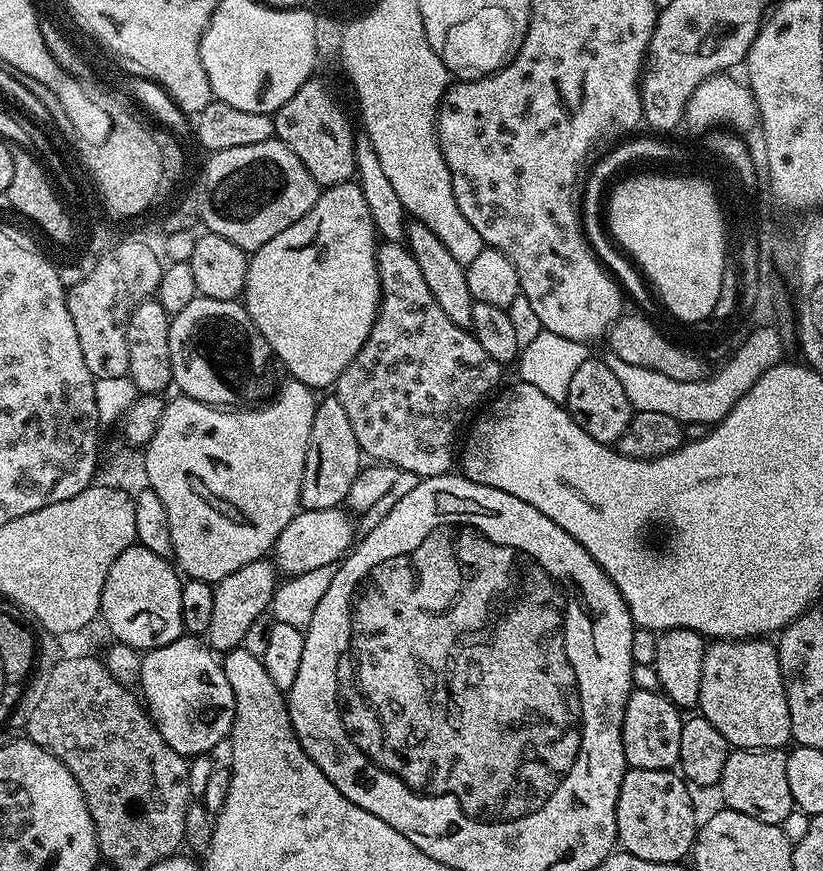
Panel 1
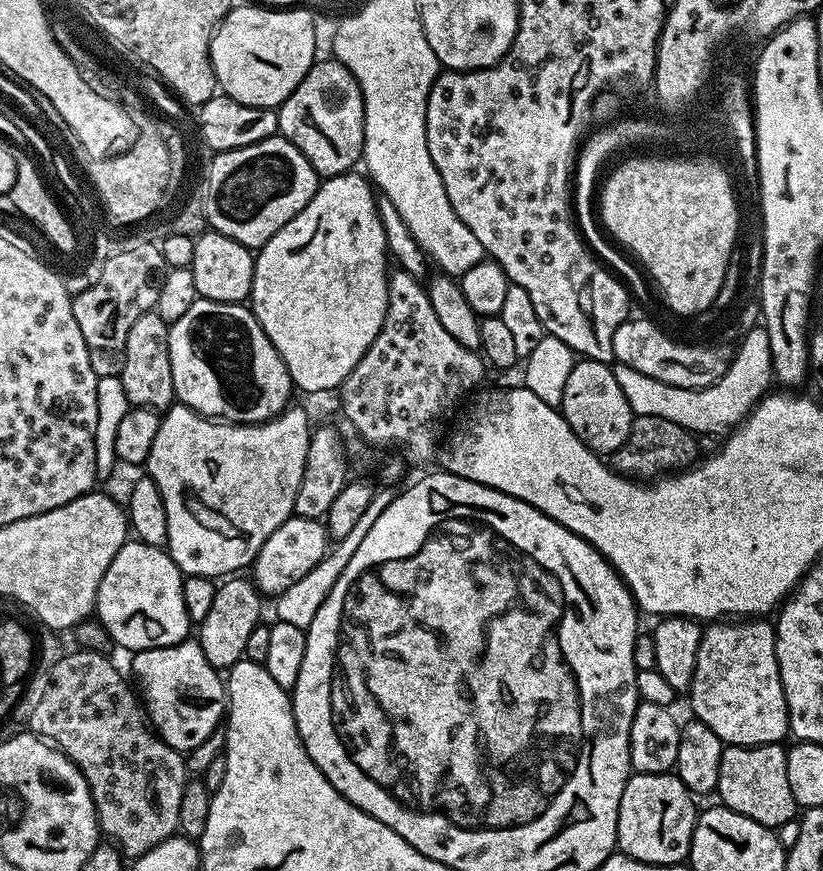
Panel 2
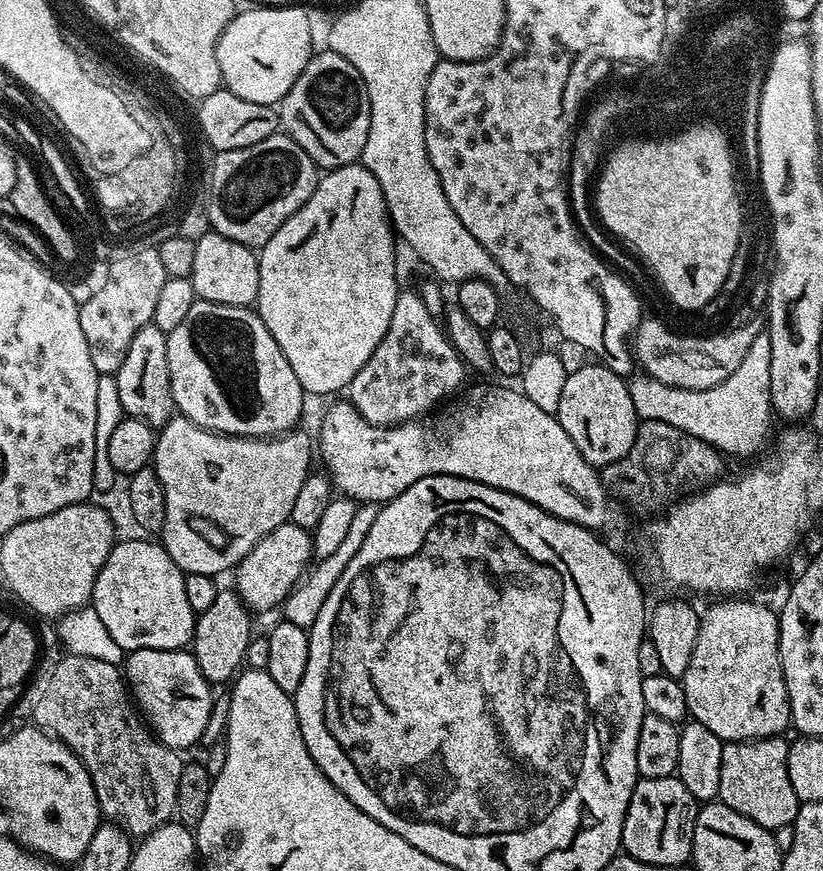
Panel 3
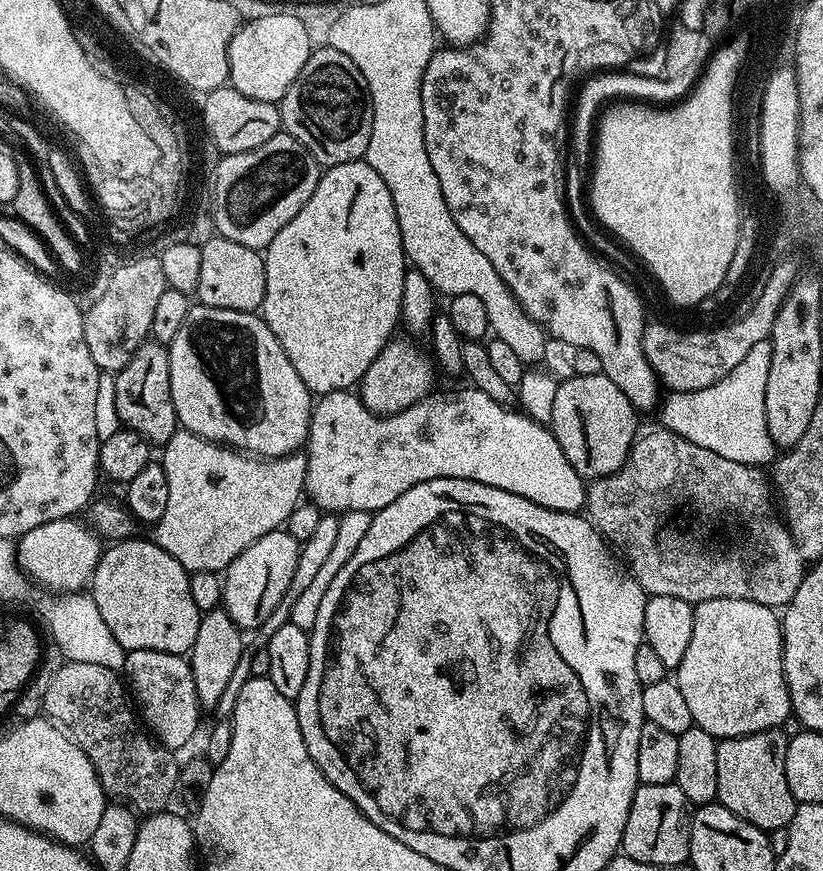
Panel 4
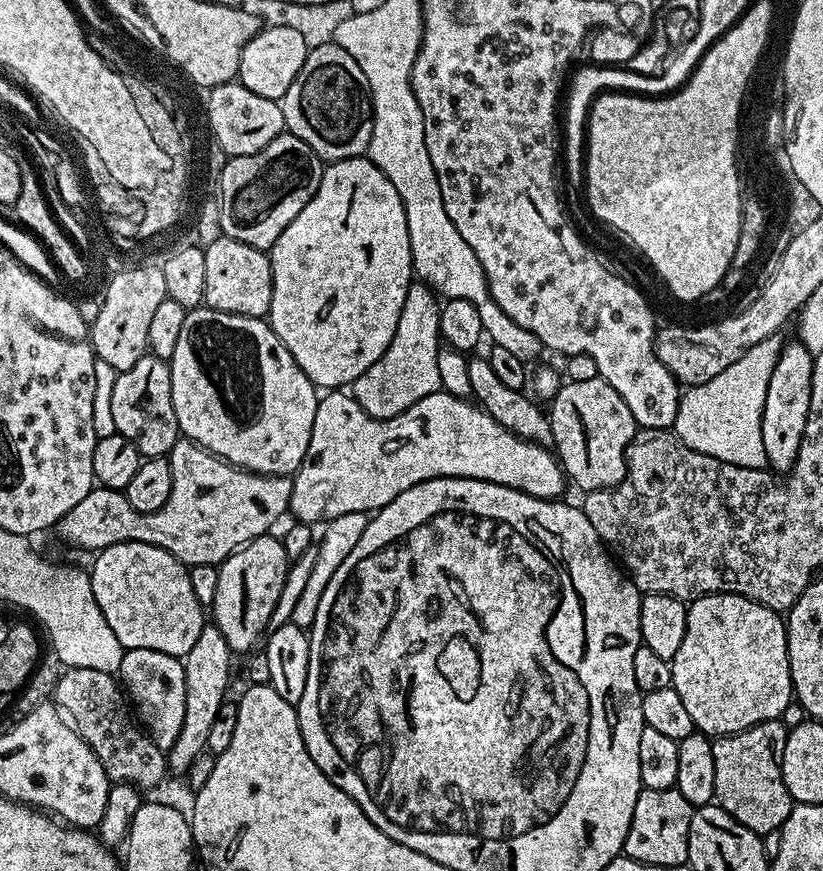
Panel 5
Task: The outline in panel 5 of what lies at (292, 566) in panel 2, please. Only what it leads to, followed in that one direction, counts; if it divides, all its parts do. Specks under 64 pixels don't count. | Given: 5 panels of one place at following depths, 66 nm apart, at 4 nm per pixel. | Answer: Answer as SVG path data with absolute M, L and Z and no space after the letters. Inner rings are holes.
M276 534L254 538L219 565L218 590L210 605L210 620L222 638L226 638L233 653L251 653L257 647L256 639L265 635L270 614L274 612L283 583L286 582L289 565L283 539Z

